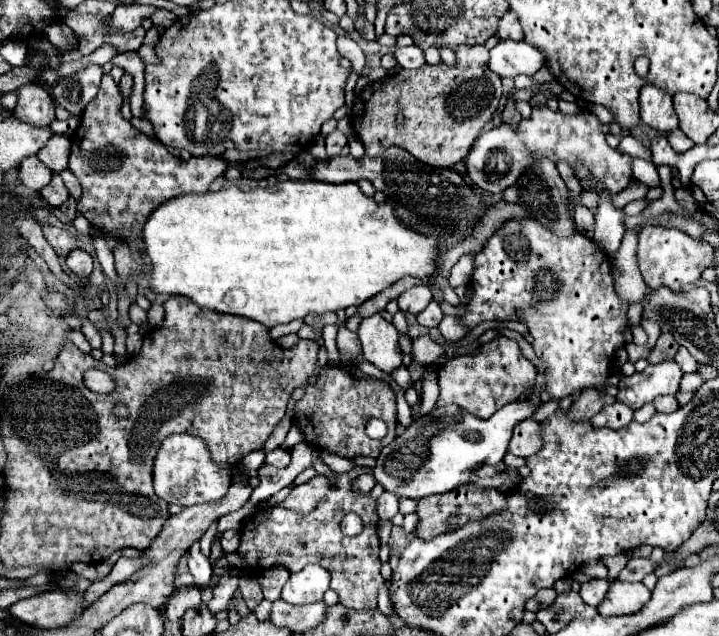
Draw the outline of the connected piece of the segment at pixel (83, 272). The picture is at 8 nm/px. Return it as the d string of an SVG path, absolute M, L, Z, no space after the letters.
M74 249L66 257L66 265L78 277L90 277L90 273L92 273L92 257L88 253L84 253L82 249Z

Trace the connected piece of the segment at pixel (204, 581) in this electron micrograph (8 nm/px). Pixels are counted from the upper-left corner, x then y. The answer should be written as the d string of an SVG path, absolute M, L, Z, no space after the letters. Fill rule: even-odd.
M194 543L188 551L188 567L190 567L190 573L194 577L194 583L196 587L206 587L210 583L210 577L212 577L212 567L210 567L210 561L200 553L200 545Z

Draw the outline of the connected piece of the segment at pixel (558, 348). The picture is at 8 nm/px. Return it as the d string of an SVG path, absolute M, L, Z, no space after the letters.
M512 219L508 223L504 223L488 241L488 245L484 245L484 249L476 255L474 259L474 271L472 271L472 299L468 301L466 305L466 313L460 317L464 321L464 325L468 329L472 327L478 327L480 323L484 321L518 321L518 323L524 323L532 335L532 347L534 347L534 353L536 357L546 365L546 371L544 371L544 391L554 399L562 399L562 397L568 397L572 393L578 393L582 389L588 389L588 387L600 387L606 383L606 379L610 377L610 369L612 369L612 359L616 355L616 351L626 343L624 341L624 331L630 327L628 323L628 307L630 303L622 301L622 297L616 293L614 289L614 273L612 273L612 267L610 267L610 261L606 257L604 251L600 251L600 247L590 239L586 237L584 233L576 231L572 237L556 237L550 229L546 229L544 225L540 225L538 221L534 219Z

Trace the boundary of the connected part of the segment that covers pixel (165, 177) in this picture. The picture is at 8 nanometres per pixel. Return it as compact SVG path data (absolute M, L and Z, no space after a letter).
M104 75L96 99L86 105L86 109L82 113L82 125L72 135L72 153L70 153L68 169L80 179L80 185L82 185L82 197L78 201L78 211L92 225L102 227L106 233L128 241L132 235L134 223L138 223L136 235L140 237L146 217L160 203L164 203L172 197L184 195L184 193L204 193L210 187L210 183L226 171L226 163L220 157L210 157L210 155L192 157L188 163L182 159L174 159L174 155L170 155L160 141L150 139L144 133L140 133L138 129L134 129L132 123L120 115L120 107L122 107L120 89L110 75Z

